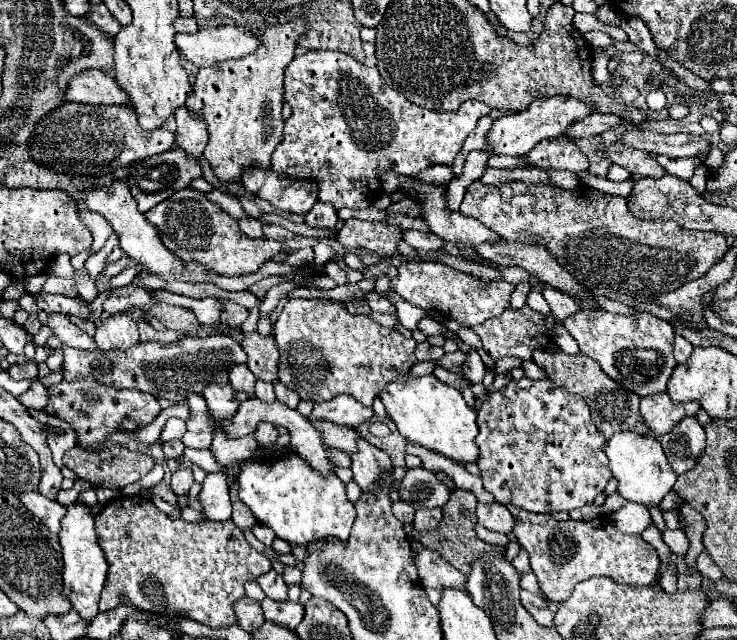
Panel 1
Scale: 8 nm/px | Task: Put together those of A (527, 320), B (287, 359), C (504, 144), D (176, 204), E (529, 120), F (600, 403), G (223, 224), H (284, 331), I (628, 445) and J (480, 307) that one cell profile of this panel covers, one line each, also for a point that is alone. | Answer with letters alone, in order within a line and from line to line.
A
B H
C E
D G
F
I
J

